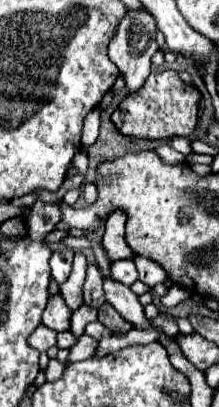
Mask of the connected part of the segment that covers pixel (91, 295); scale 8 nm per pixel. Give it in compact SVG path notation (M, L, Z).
M88 264L86 282L84 282L84 304L92 306L92 308L100 308L106 302L102 284L104 284L104 278L102 278L98 266Z

